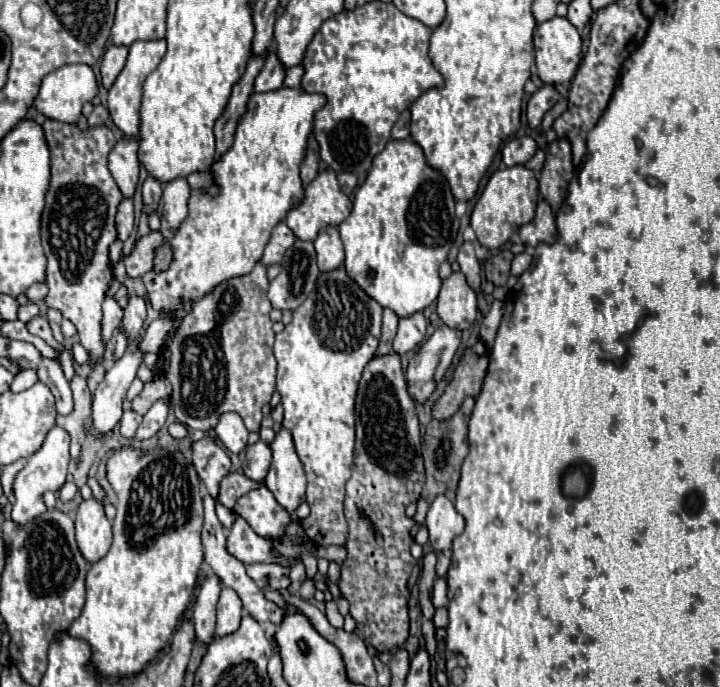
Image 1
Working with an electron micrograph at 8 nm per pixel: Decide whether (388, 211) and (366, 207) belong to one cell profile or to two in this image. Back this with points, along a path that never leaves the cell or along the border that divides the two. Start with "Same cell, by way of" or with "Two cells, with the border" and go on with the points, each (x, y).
Same cell, by way of (377, 206), (368, 197), (364, 205)

